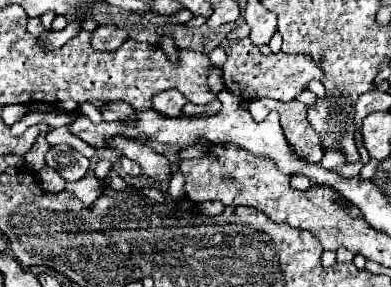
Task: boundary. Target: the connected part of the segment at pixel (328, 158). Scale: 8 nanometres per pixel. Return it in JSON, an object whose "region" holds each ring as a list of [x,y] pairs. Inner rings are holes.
{"region":[[[328,149],[320,162],[323,167],[341,166],[346,163],[346,158],[342,149]]]}

